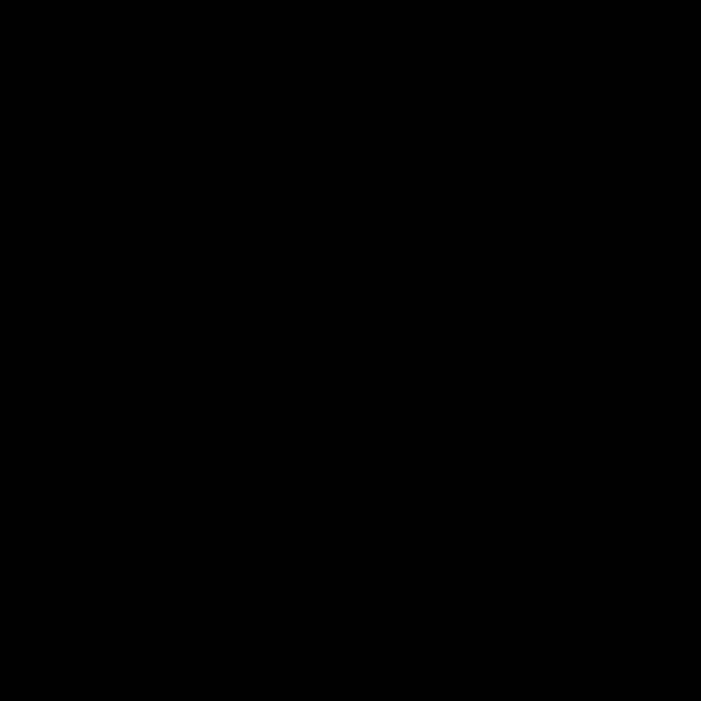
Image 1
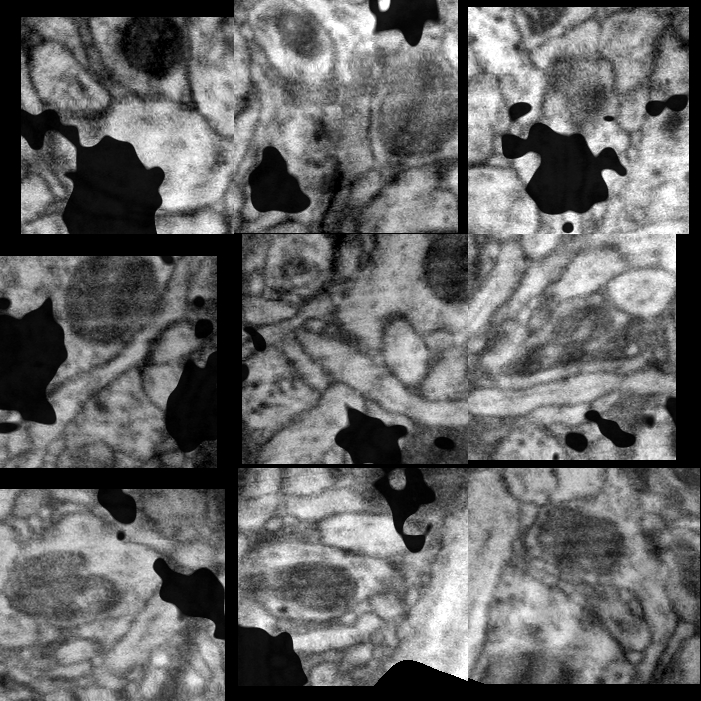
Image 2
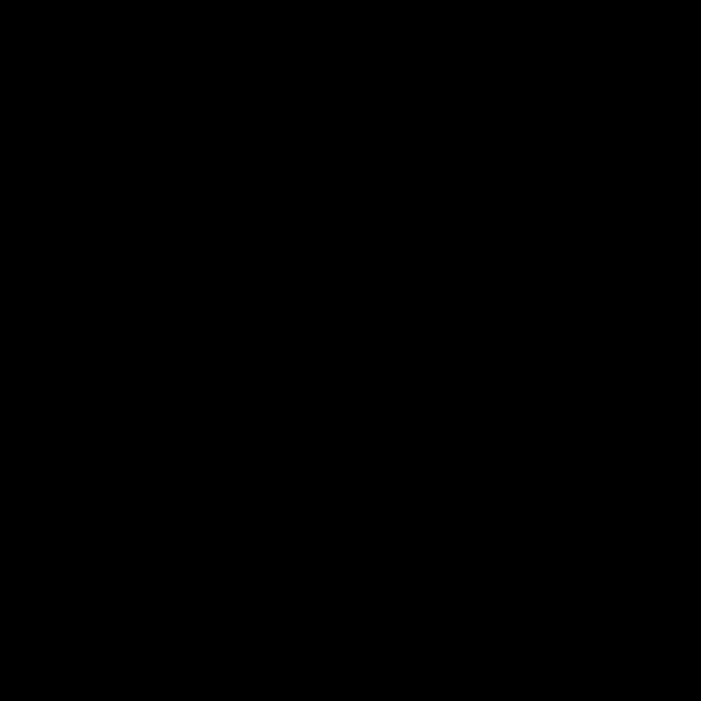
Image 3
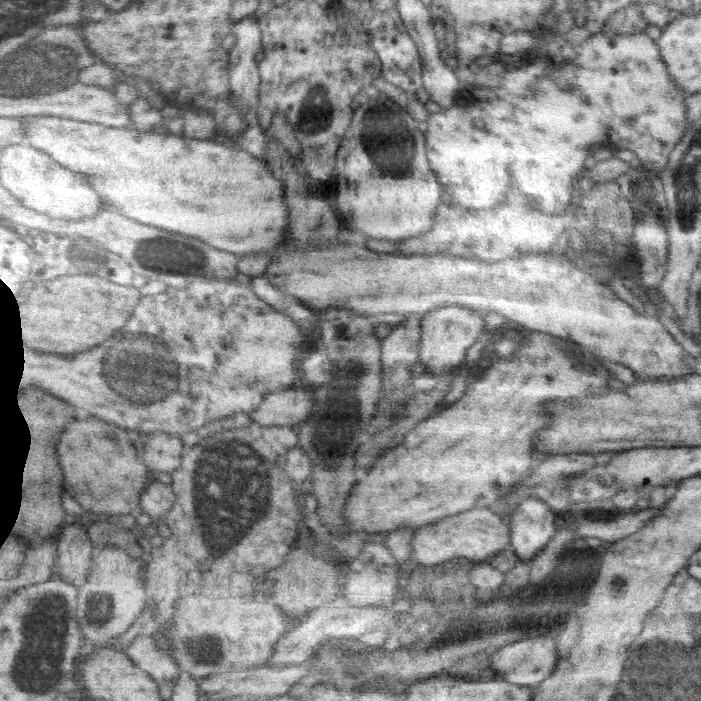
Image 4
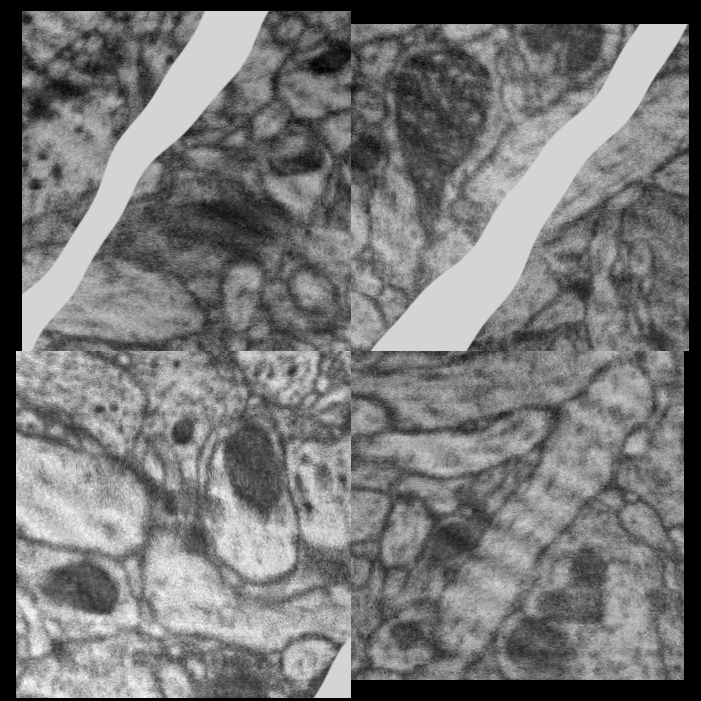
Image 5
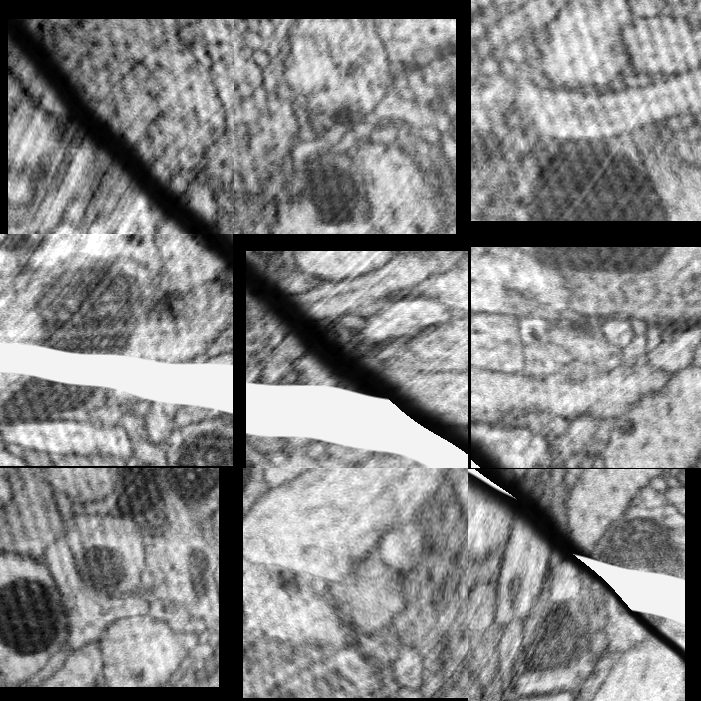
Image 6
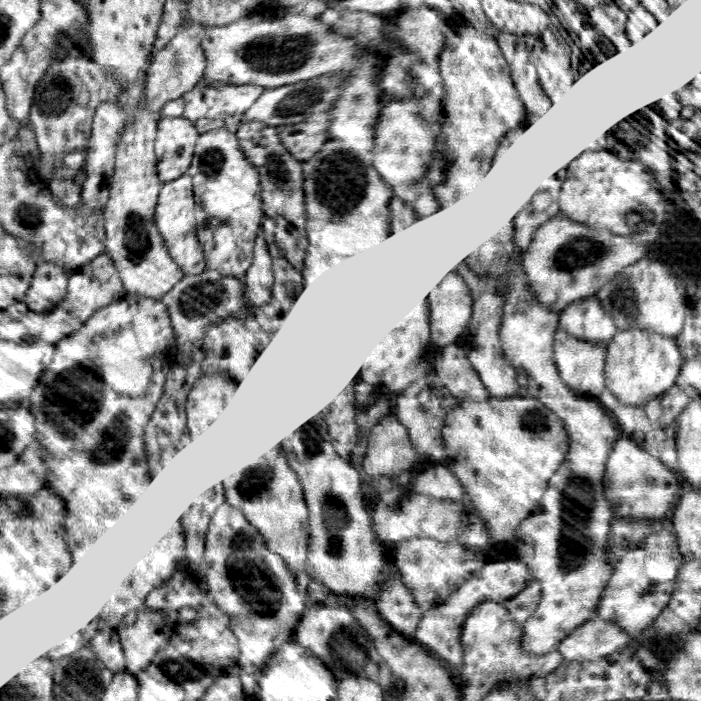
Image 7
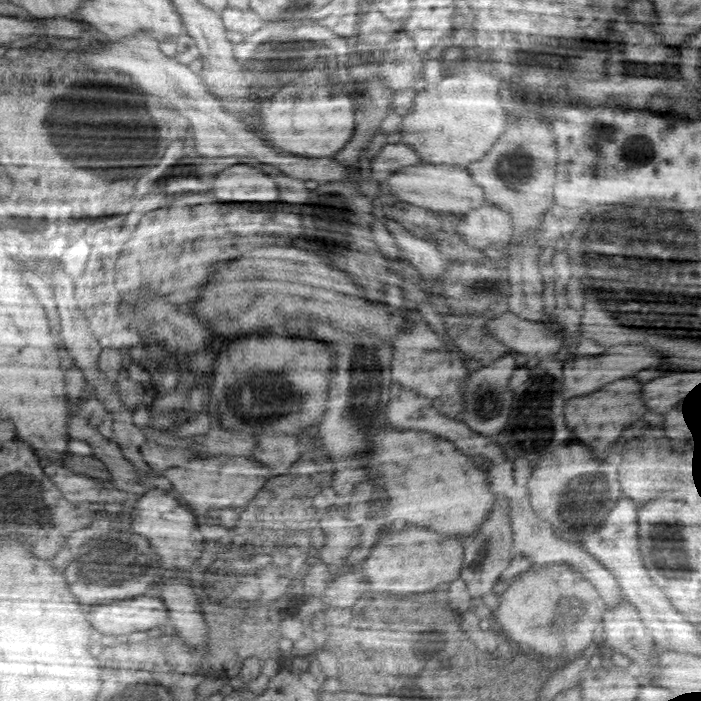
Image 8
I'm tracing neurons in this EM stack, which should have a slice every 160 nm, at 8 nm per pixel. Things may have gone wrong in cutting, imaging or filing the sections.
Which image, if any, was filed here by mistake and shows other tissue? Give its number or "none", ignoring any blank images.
7

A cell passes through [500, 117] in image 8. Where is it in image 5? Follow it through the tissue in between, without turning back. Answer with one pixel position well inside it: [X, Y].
[111, 300]

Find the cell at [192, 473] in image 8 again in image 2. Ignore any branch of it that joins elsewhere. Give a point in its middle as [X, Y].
[301, 447]

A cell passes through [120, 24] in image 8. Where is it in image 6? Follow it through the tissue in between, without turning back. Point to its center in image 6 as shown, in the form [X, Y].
[583, 52]

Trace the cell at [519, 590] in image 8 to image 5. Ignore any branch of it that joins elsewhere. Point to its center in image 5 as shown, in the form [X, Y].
[352, 321]

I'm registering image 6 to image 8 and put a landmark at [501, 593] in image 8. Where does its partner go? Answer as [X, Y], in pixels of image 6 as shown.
[191, 634]

